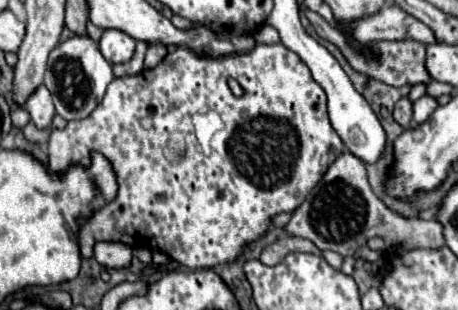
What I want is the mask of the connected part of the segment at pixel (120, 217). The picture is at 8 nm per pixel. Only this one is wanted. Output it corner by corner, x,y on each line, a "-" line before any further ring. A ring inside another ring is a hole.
256,43
248,53
240,53
240,57
200,57
198,53
192,53
192,49
176,49
172,53
168,53
160,65
146,69
138,75
130,75
130,77
116,77
110,85
108,91
104,95
104,99
98,103
98,107
80,121
68,121
68,125
64,129
52,129
50,133
50,141
48,141
48,163
50,169
64,171
70,163
84,163
88,165
88,157
90,151
100,151
102,155
106,155
112,165
114,171
118,175
118,195
116,201
108,203
106,207
102,207
100,211
96,211
80,229
80,253
84,259
94,257
94,245
100,241
116,241
116,243
124,243
132,249
138,247
146,247
150,251
160,251
164,255
168,255
170,259
182,263
186,269
208,269
208,267
216,267
222,263
236,263
238,257
242,255
242,251
258,241
260,237
264,237
270,231
272,219
280,213
286,211
294,211
304,197
312,191
312,187
320,181
320,177
326,173
326,169
334,163
334,159
340,155
340,151
344,149
344,143
340,141
340,135
336,133
336,129
332,129
332,123
328,121
328,111
326,111
326,95
322,91
322,87
312,79
312,73
308,69
308,65
304,65
304,61
300,61
300,57
296,53
292,53
290,49
286,49
282,43
276,45
260,45
-
228,79
236,79
242,89
244,95
238,99
232,95
230,87
228,87
-
206,111
216,111
222,117
224,129
216,133
214,141
212,141
212,153
204,155
198,153
196,147
200,147
200,143
194,137
192,131
192,115
194,113
206,113
-
180,131
184,135
184,157
182,159
172,159
168,153
168,145
170,145
170,133

